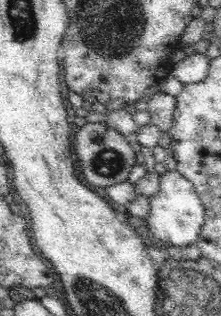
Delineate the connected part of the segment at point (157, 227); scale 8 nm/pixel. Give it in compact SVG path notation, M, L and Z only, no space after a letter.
M166 171L159 182L158 192L149 198L150 210L145 221L154 238L166 242L170 250L178 252L181 246L197 242L205 219L205 210L194 186L178 171Z

